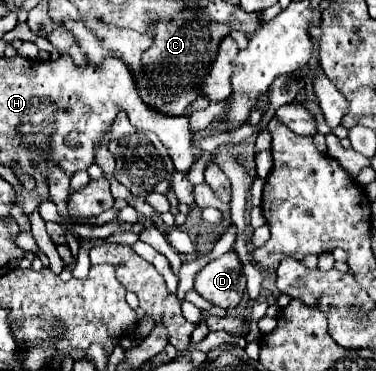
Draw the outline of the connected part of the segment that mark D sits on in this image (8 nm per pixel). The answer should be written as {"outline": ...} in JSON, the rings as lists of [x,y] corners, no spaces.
{"outline":[[[229,251],[219,259],[207,263],[195,275],[193,289],[215,307],[229,309],[239,305],[245,293],[245,273],[239,255],[235,251]]]}

